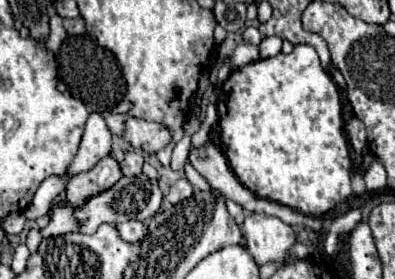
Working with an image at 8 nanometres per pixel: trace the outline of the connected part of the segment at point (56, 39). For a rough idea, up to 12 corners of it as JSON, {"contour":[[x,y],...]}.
{"contour":[[60,16],[50,18],[50,32],[46,46],[50,52],[58,52],[66,32]]}

